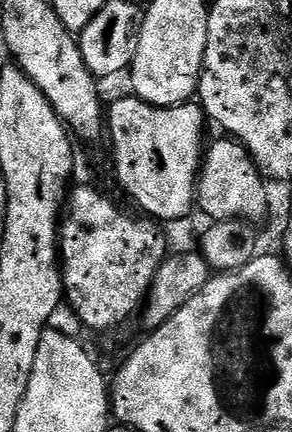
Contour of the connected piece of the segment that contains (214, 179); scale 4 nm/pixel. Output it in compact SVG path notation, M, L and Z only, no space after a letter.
M220 137L216 144L209 146L206 151L206 162L202 167L202 174L198 180L198 207L209 215L212 221L227 221L238 219L241 221L257 221L268 215L268 187L265 176L252 160L251 153L244 148L243 143L231 138Z

